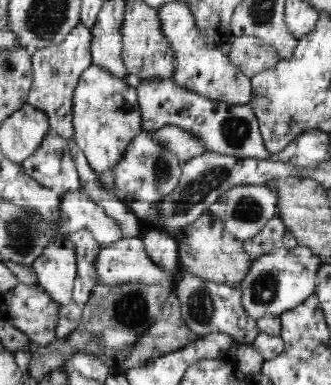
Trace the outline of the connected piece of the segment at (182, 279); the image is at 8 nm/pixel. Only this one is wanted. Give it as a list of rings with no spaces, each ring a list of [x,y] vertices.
[[[180,273],[175,282],[174,291],[180,300],[182,318],[186,326],[197,335],[225,333],[241,344],[253,344],[261,331],[257,321],[246,314],[242,308],[242,299],[237,286],[206,281],[197,276]]]

